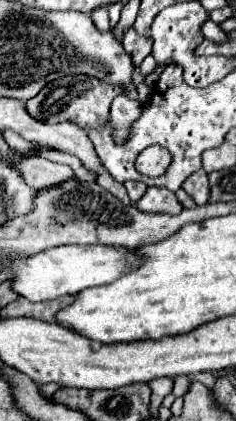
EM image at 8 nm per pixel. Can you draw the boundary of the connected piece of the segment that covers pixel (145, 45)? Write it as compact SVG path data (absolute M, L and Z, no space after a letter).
M132 27L124 31L122 45L124 45L126 53L132 57L132 63L134 63L136 69L140 67L142 59L144 59L146 55L150 55L150 51L152 51L152 39L142 39L142 35L134 33Z

